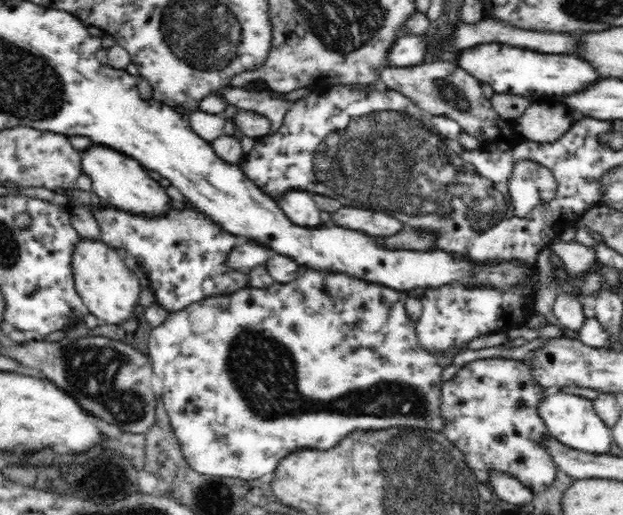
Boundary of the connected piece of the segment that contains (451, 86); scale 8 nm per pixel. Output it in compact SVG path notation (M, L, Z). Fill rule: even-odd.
M431 61L418 66L377 69L379 86L398 91L416 104L427 115L446 116L459 123L462 131L469 132L479 141L479 149L484 151L506 151L521 141L515 125L505 120L492 108L480 87L481 81L464 71L455 62Z

